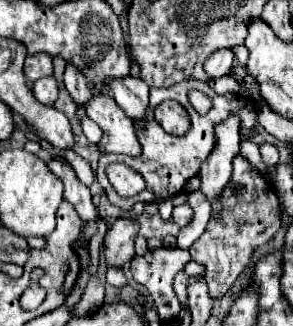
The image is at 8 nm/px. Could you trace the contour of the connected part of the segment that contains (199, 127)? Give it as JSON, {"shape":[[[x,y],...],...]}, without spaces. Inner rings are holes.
{"shape":[[[196,79],[180,81],[180,83],[176,83],[174,87],[166,87],[166,89],[150,89],[150,105],[152,105],[152,107],[158,105],[158,103],[162,103],[164,99],[176,99],[176,101],[188,111],[188,115],[190,115],[190,129],[188,129],[182,137],[146,139],[146,117],[144,117],[140,123],[136,123],[136,137],[138,137],[140,147],[142,147],[142,153],[140,153],[138,157],[118,155],[118,153],[104,153],[104,155],[100,157],[100,161],[98,161],[100,183],[102,183],[104,189],[110,189],[110,203],[116,205],[116,207],[120,207],[120,209],[124,209],[124,211],[130,211],[132,205],[138,201],[152,203],[158,202],[160,199],[170,199],[170,197],[178,195],[178,193],[184,189],[186,181],[188,181],[190,177],[198,175],[202,161],[210,155],[212,145],[216,143],[214,125],[220,123],[220,121],[224,121],[230,113],[238,113],[238,115],[240,115],[240,119],[242,119],[242,133],[244,133],[244,135],[250,135],[250,131],[252,131],[252,127],[256,125],[256,119],[258,119],[258,117],[256,117],[256,107],[254,107],[246,97],[242,97],[242,95],[232,95],[232,93],[228,93],[228,95],[218,95],[218,93],[216,93],[214,89],[210,89],[204,81],[196,81]],[[190,87],[194,87],[194,89],[202,91],[202,93],[206,93],[208,97],[212,97],[212,103],[214,103],[214,105],[212,105],[212,109],[210,109],[206,115],[198,115],[198,113],[192,109],[192,105],[190,105],[190,101],[188,101],[188,97],[186,97],[186,93],[188,93]],[[110,163],[126,163],[126,165],[132,165],[132,169],[136,169],[136,171],[144,177],[146,182],[145,189],[140,192],[137,197],[130,197],[130,199],[120,197],[120,195],[116,193],[116,189],[110,185],[108,177],[106,177],[106,167],[108,167]]]}

